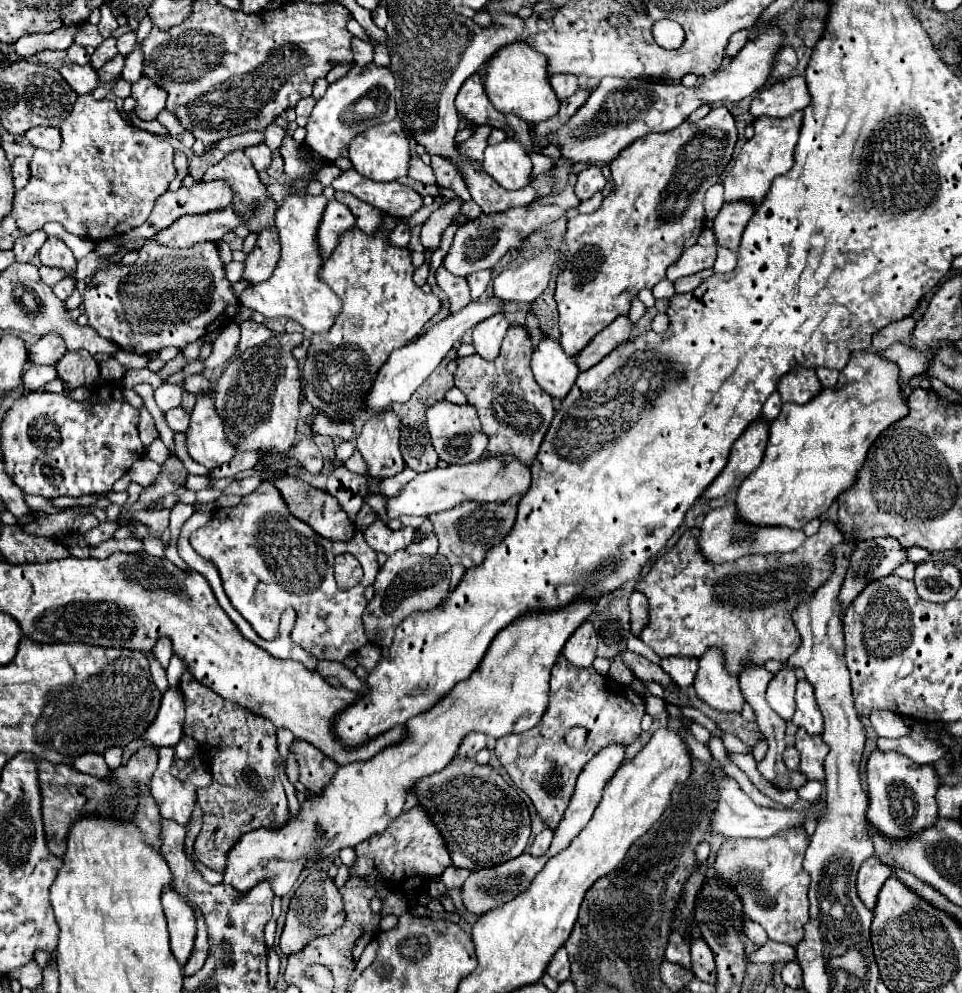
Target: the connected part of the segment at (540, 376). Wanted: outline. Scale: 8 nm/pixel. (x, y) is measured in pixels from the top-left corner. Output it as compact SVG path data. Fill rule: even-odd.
M549 337L541 339L537 347L531 353L531 369L535 375L535 381L553 397L563 399L567 391L571 391L571 385L575 383L575 377L579 375L579 369L567 353L563 353L561 345Z

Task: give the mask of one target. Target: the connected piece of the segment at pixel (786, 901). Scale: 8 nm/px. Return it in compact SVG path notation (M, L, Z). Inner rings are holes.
M787 829L787 833L777 833L769 839L729 839L721 845L717 851L715 869L717 875L723 877L729 885L735 885L735 891L739 897L743 897L743 907L747 909L747 917L755 923L759 923L771 941L783 941L791 947L795 947L805 933L805 925L809 923L809 877L803 871L803 853L807 849L807 835L805 829Z

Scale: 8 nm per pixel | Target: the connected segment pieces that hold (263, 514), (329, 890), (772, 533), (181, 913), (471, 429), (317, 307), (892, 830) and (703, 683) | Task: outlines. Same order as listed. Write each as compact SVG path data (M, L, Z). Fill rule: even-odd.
M267 481L267 485L259 485L253 493L245 495L237 507L219 509L211 523L191 535L191 545L201 557L207 557L215 563L229 601L249 621L249 625L261 639L271 641L277 637L279 619L285 609L291 607L297 613L291 639L317 659L343 661L347 655L357 653L367 643L361 623L361 615L367 607L365 587L375 583L375 577L379 573L379 561L377 553L367 545L361 531L355 531L355 537L349 543L333 543L323 541L323 537L315 537L315 533L311 533L311 529L307 529L303 521L295 521L295 517L287 513L283 499L279 497L279 493L275 493L271 481ZM341 553L351 553L363 567L361 583L351 587L349 591L341 591L333 579L333 561Z
M313 871L307 875L307 879L299 885L295 891L289 911L287 911L287 921L279 939L279 947L283 953L299 953L307 943L311 943L319 935L331 935L335 929L339 929L345 921L345 911L343 911L343 899L339 895L339 889L335 887L333 879L323 873L323 871Z
M733 505L713 509L705 515L701 527L699 527L699 553L711 561L711 563L727 563L741 559L743 555L755 555L755 553L779 553L779 551L795 551L803 545L807 539L803 531L791 531L791 529L761 529L761 527L749 527L737 519L737 509Z
M167 885L161 893L161 905L167 917L169 925L169 937L171 937L171 951L177 957L181 965L187 963L187 957L191 955L193 941L195 941L195 925L197 919L189 905Z
M439 401L427 409L427 429L433 441L433 447L439 455L449 465L465 465L465 463L475 463L483 451L487 449L487 435L481 429L479 417L475 407L469 403L465 405L455 405L449 401Z
M307 195L303 199L289 197L283 203L283 207L275 213L275 227L279 229L281 237L281 259L267 281L253 285L239 295L243 307L259 311L265 317L289 317L311 333L323 333L335 323L341 301L327 285L319 281L323 257L317 243L317 231L325 207L327 199L323 195Z
M875 749L867 759L867 819L887 837L909 837L931 827L937 819L937 789L939 777L933 765L917 765L897 751L879 749Z
M711 649L699 657L695 691L701 701L721 713L741 713L745 703L737 677L731 677L723 667L723 653L719 649Z

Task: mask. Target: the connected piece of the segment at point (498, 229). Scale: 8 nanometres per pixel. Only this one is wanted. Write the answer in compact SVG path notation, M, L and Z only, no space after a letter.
M573 173L569 177L565 189L559 195L547 195L547 197L541 197L541 199L533 201L527 207L515 207L507 213L495 213L491 217L481 215L475 221L467 221L461 229L457 229L453 245L447 253L447 261L443 261L447 271L453 273L453 275L465 277L465 275L481 271L481 269L491 269L511 247L519 247L525 237L529 237L531 233L535 233L539 229L543 229L545 225L551 225L557 219L565 217L567 209L579 207L579 203L581 203L573 193L575 181L577 181L577 173Z

